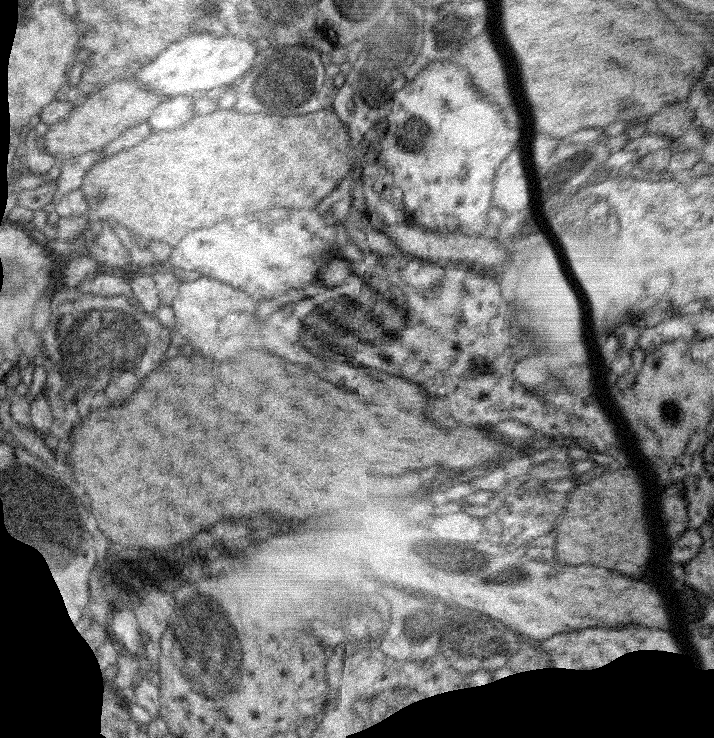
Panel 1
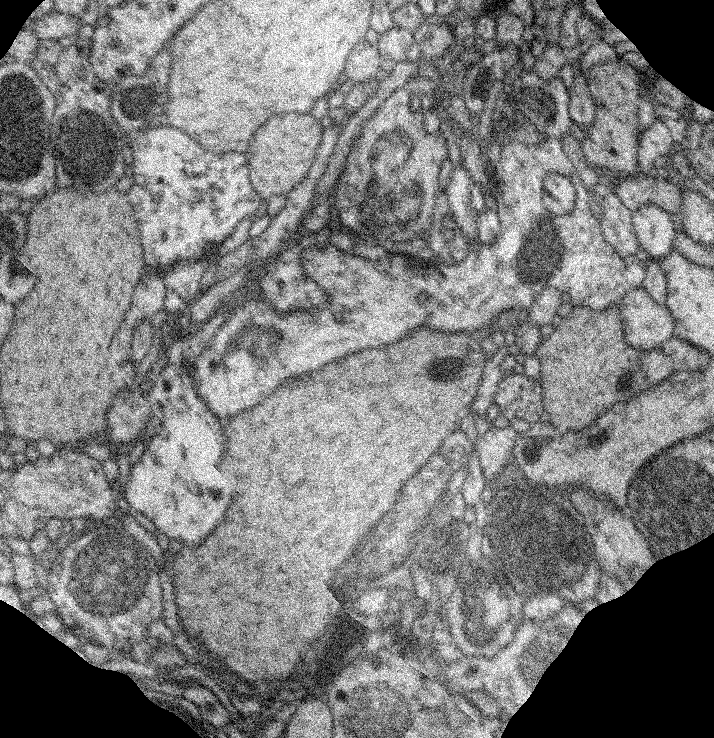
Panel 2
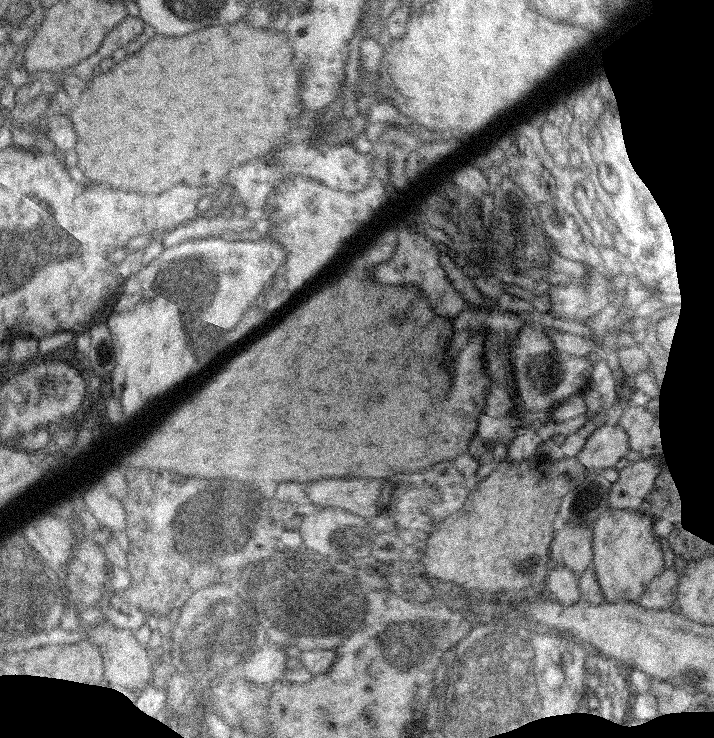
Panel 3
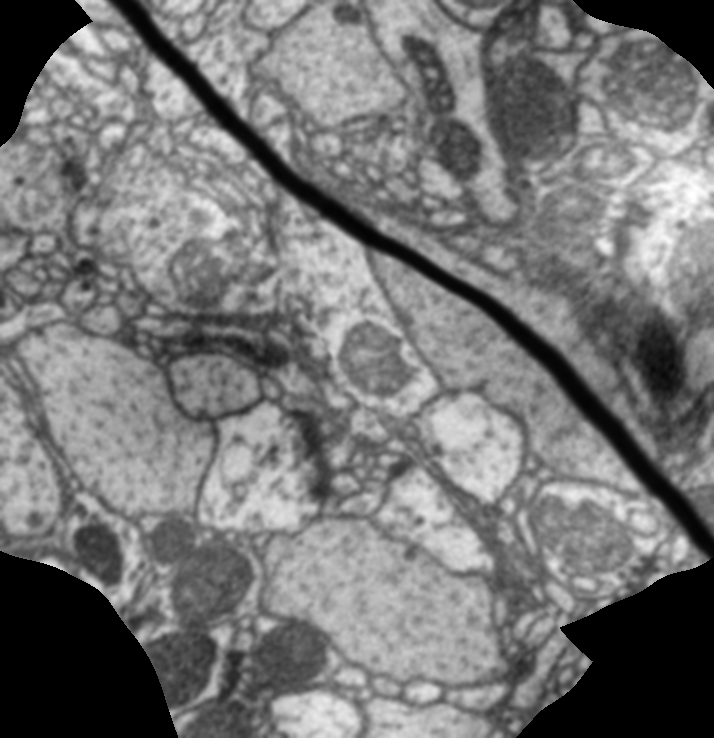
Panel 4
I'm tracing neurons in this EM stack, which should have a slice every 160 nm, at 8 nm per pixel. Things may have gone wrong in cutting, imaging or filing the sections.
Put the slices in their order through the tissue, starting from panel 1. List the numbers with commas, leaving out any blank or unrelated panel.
1, 4, 2, 3

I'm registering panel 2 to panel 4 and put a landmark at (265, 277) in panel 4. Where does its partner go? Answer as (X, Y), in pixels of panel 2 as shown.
(368, 227)

